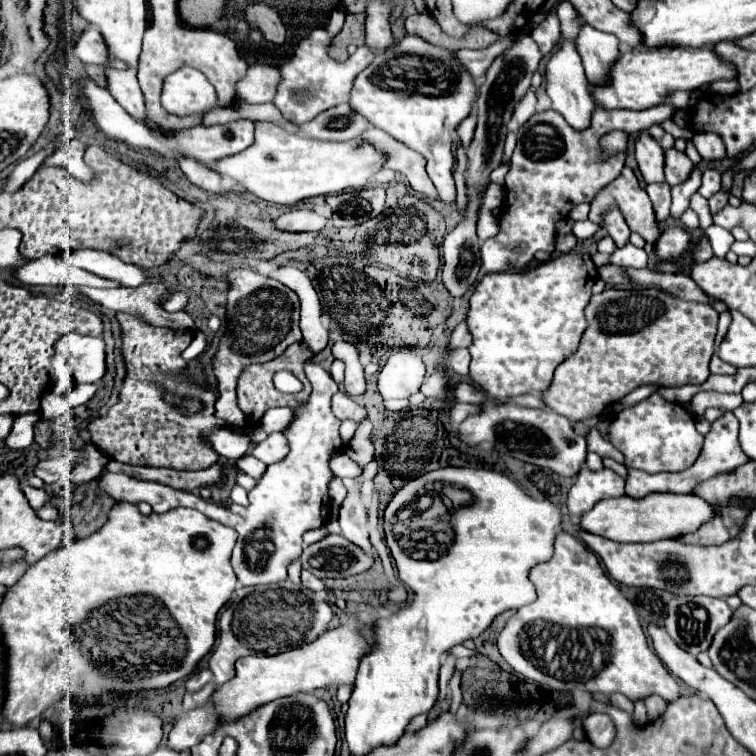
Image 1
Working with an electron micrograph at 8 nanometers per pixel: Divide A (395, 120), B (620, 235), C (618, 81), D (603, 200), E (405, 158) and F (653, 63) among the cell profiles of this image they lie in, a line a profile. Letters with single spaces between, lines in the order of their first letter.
A
B
C F
D
E

